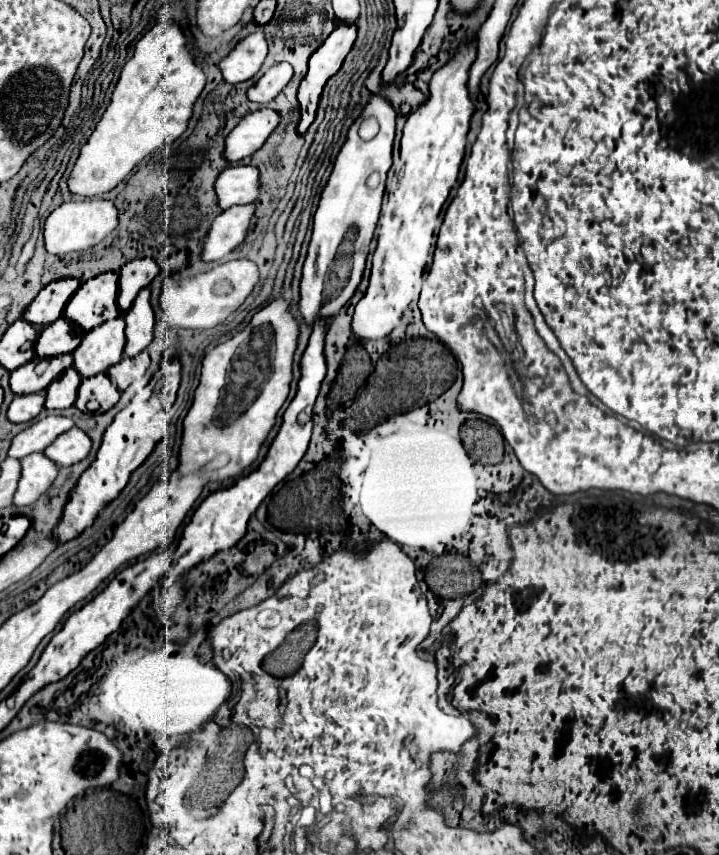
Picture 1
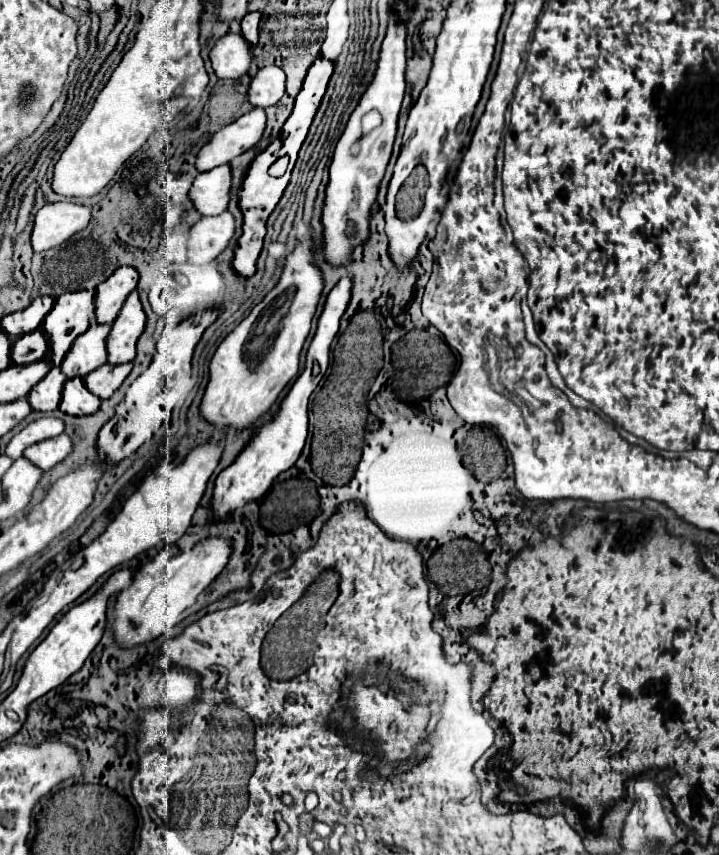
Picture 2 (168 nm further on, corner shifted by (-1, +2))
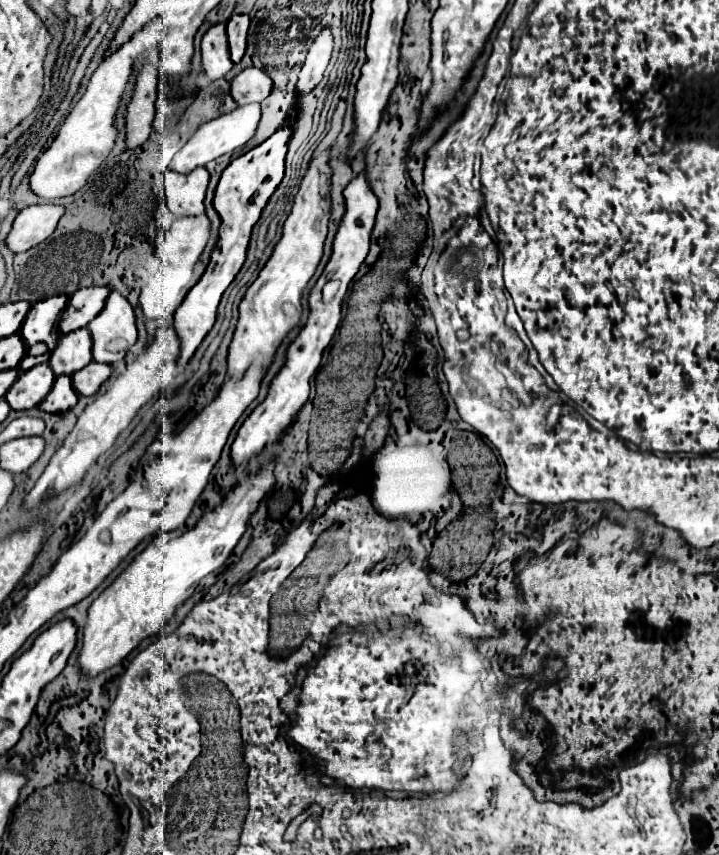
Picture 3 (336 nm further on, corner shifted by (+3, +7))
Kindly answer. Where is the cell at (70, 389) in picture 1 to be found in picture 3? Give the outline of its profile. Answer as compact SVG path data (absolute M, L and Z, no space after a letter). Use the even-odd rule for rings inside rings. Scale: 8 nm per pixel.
M47 363L35 365L33 369L17 377L17 381L7 391L5 401L13 411L37 407L39 401L43 401L43 397L51 391L53 381L55 381L55 375L51 373L51 367Z

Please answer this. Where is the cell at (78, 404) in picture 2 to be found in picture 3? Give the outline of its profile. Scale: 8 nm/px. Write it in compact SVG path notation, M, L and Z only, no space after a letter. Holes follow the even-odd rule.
M67 375L55 377L55 385L51 387L51 393L39 403L39 409L49 413L63 413L69 411L77 403L77 393L71 389L71 379Z

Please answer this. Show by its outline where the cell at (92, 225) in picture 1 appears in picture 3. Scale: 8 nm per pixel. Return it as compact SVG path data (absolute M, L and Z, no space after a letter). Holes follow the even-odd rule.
M31 205L19 211L5 239L5 245L11 253L23 253L39 245L55 231L63 211L65 209L59 205Z

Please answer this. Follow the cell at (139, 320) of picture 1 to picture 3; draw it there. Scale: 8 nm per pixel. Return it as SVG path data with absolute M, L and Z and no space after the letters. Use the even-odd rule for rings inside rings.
M117 291L109 293L103 311L95 319L91 319L87 327L89 327L91 339L93 339L93 349L91 349L93 361L97 361L97 363L113 365L113 363L117 363L119 359L125 357L125 351L119 351L119 353L105 351L105 345L109 341L125 339L129 345L133 345L137 341L133 307Z

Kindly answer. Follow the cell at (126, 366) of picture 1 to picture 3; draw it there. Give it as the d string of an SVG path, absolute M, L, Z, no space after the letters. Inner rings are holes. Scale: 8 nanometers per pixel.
M89 363L81 371L73 373L71 383L79 395L95 395L105 379L109 379L111 367L103 363Z

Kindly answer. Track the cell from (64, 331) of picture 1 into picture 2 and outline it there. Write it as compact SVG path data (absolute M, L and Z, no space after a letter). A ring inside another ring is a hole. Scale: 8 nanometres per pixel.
M35 330L31 334L21 336L11 350L11 358L15 364L37 362L47 354L49 354L49 338L43 330Z

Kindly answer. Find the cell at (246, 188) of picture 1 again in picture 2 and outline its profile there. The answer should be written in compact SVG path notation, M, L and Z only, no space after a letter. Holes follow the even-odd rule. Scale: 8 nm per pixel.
M223 164L209 172L201 172L191 190L189 198L195 202L195 208L203 216L217 216L227 210L231 200L231 166Z

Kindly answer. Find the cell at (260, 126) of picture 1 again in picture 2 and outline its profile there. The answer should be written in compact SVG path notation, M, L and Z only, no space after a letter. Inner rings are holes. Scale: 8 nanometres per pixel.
M253 108L251 112L243 114L229 126L221 128L199 152L197 156L197 168L201 172L207 172L211 168L217 168L221 164L231 162L235 156L247 152L253 148L265 130L265 112L263 108Z

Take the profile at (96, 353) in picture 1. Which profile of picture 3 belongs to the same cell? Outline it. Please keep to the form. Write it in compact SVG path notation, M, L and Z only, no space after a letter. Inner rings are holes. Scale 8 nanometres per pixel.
M87 327L63 335L49 357L49 367L55 375L73 375L91 363L91 333Z

